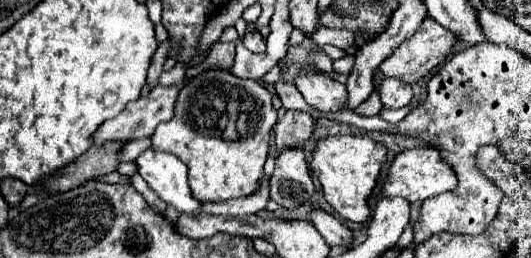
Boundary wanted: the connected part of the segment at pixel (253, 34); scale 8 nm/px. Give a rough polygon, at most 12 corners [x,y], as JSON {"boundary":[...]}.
{"boundary":[[253,23],[247,25],[243,43],[253,53],[263,53],[265,39],[255,31]]}

